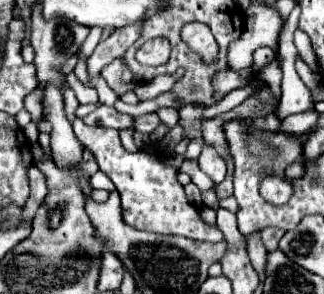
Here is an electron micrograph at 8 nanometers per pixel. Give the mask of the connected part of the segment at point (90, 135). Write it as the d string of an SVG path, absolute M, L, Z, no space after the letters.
M82 120L74 122L74 134L94 156L102 172L110 176L114 182L124 210L124 222L146 232L156 234L176 234L186 236L192 240L204 242L220 242L224 240L222 232L216 226L208 226L194 204L188 202L184 194L184 186L178 182L178 168L170 166L166 160L168 156L162 150L154 150L152 154L144 148L138 152L128 152L116 128L102 128L102 126L88 126Z

